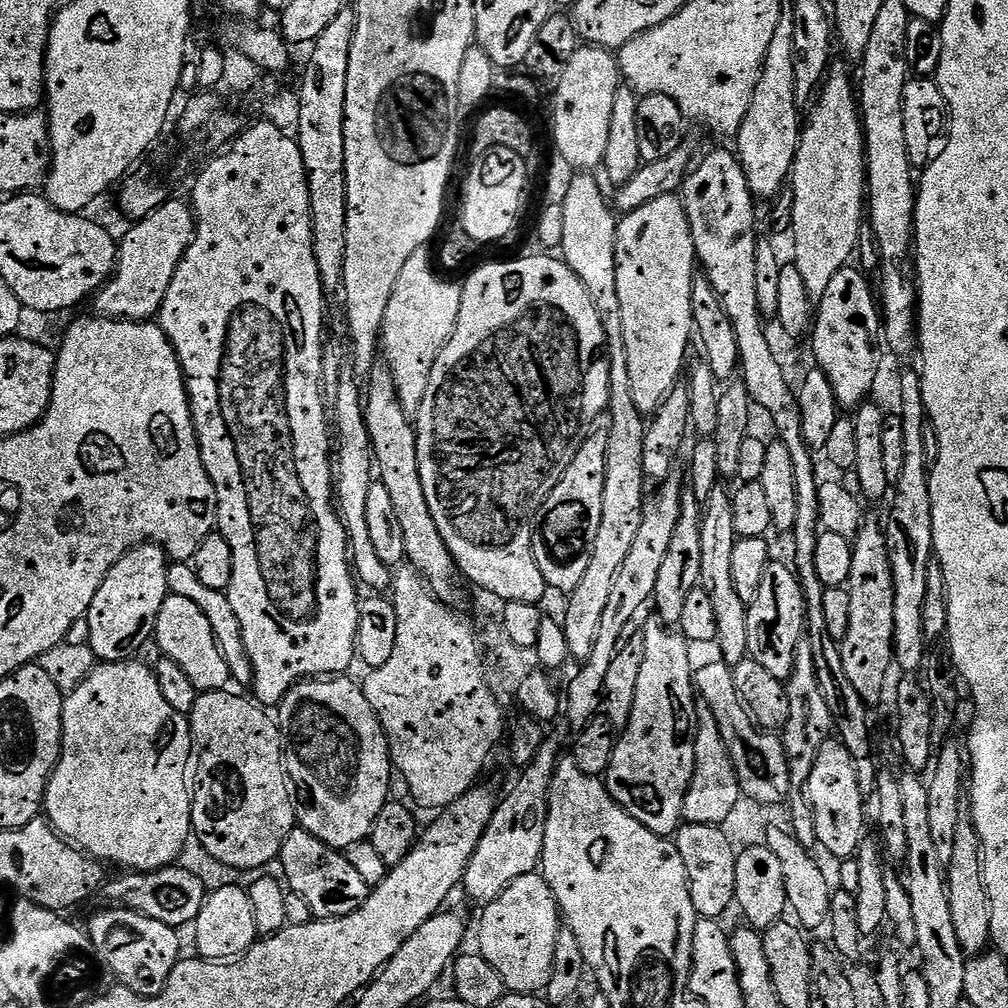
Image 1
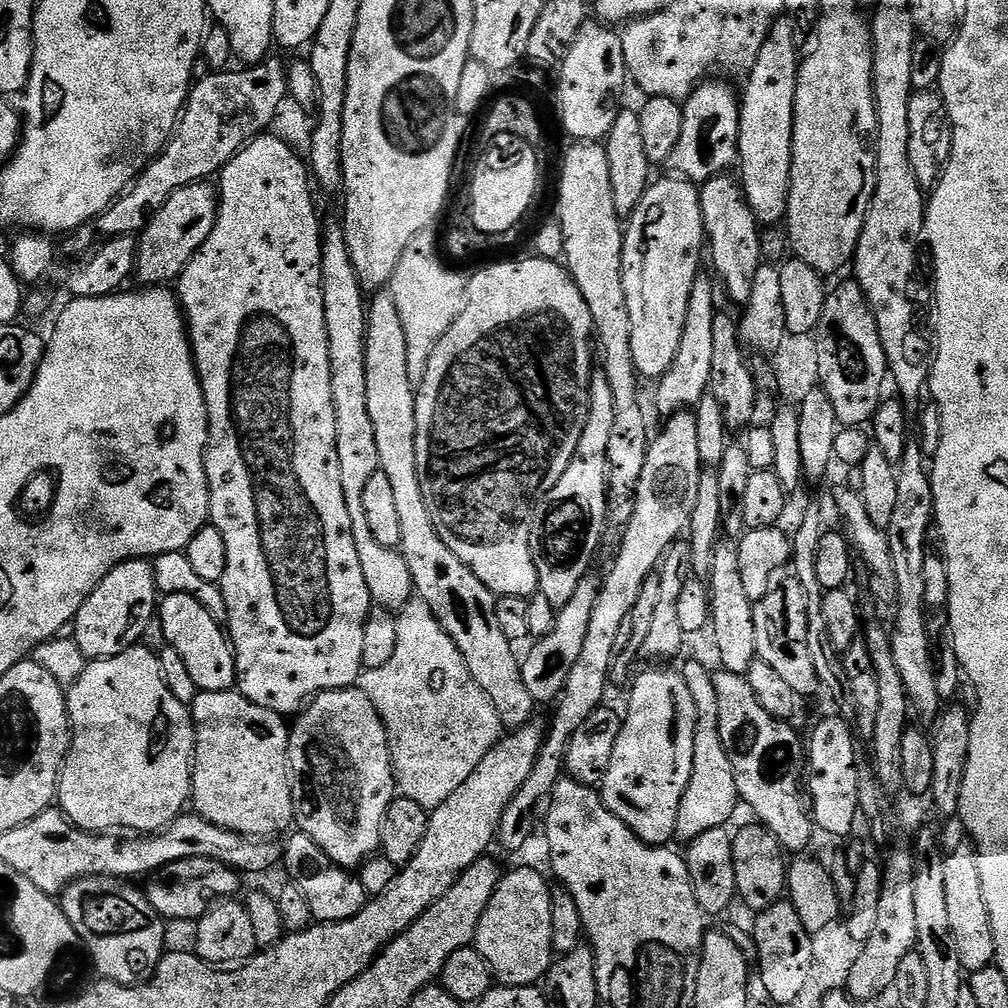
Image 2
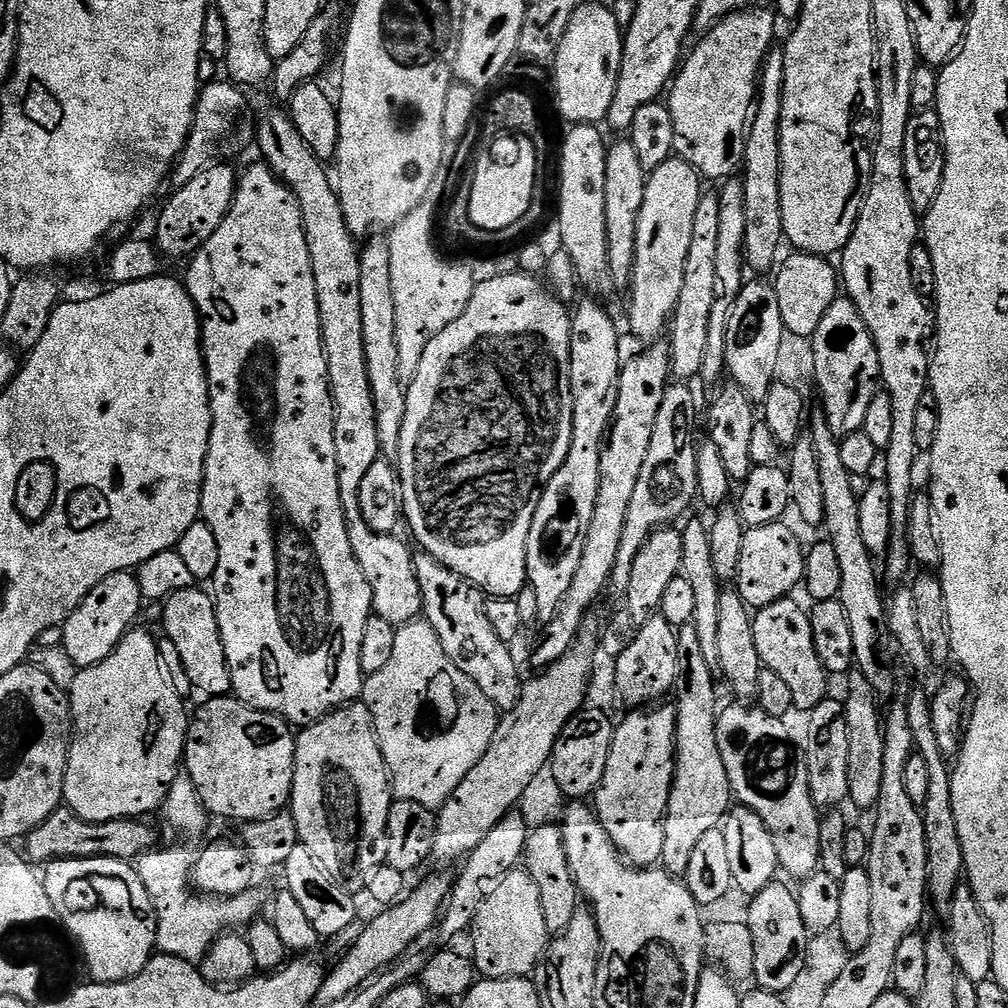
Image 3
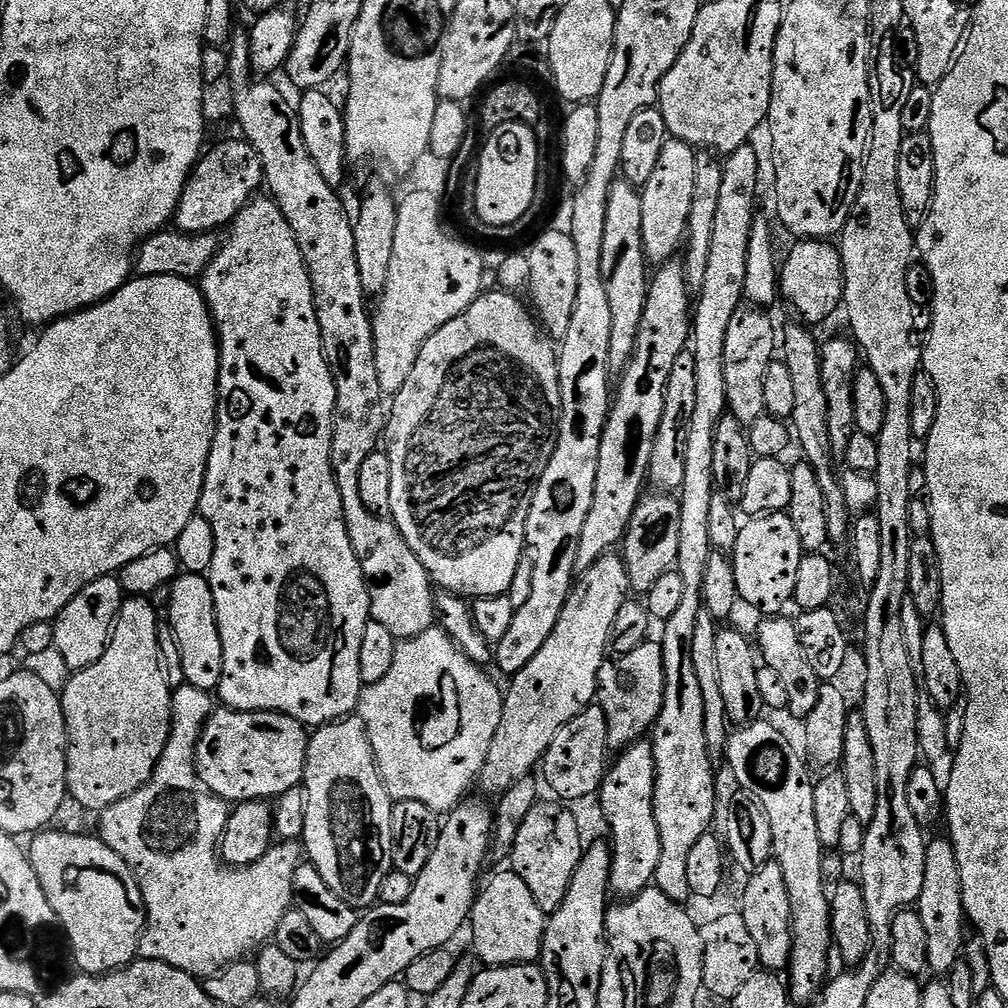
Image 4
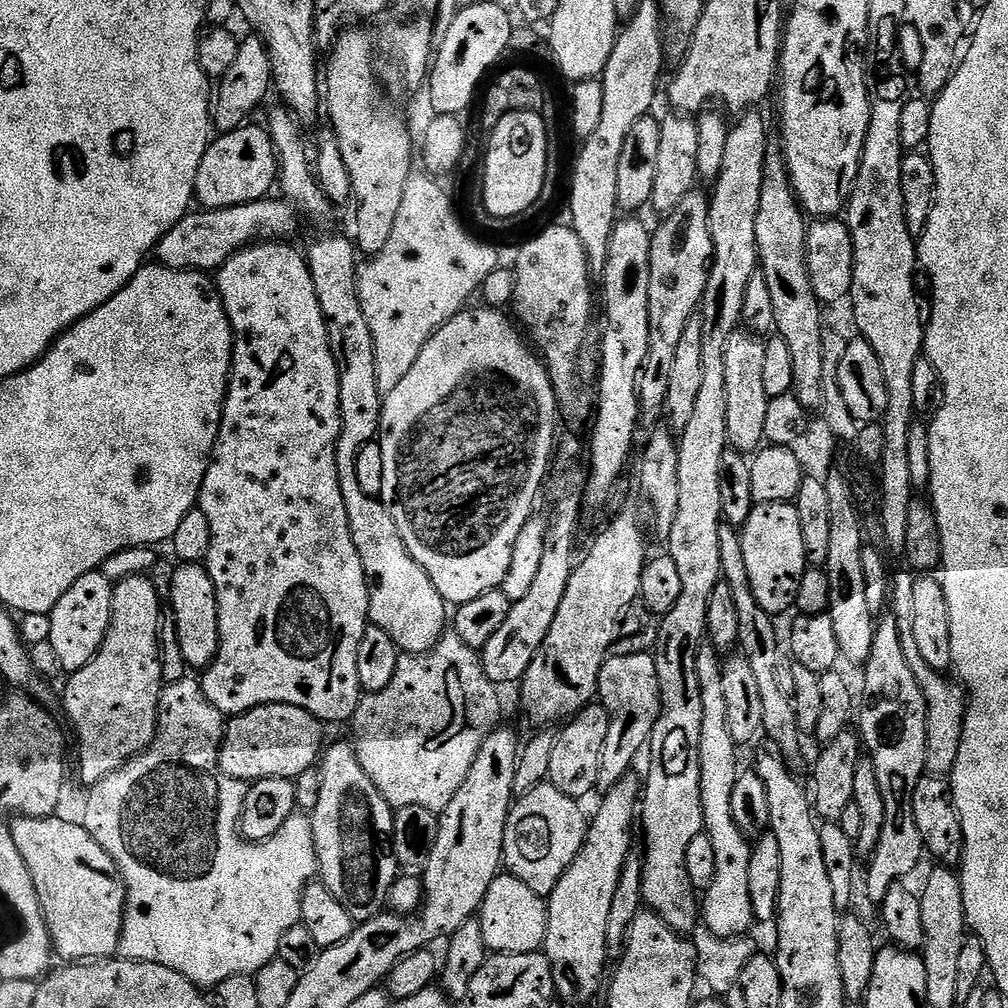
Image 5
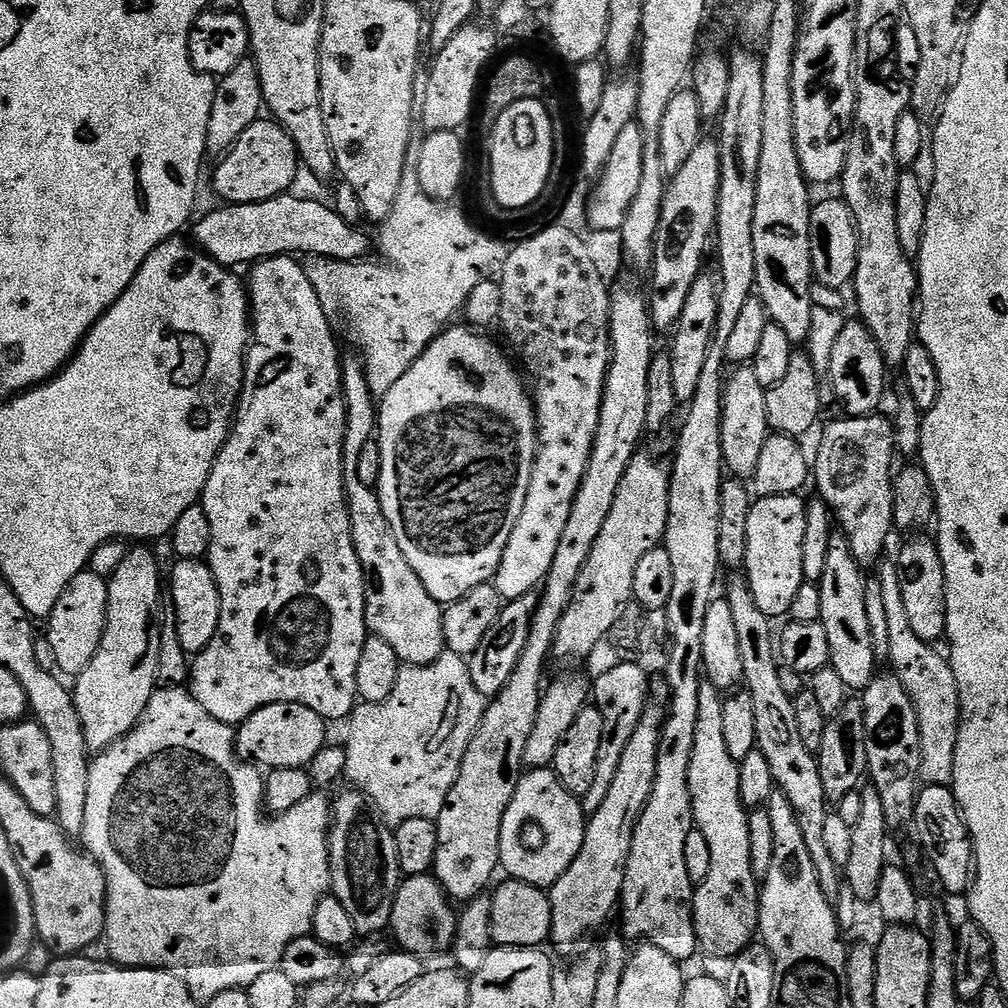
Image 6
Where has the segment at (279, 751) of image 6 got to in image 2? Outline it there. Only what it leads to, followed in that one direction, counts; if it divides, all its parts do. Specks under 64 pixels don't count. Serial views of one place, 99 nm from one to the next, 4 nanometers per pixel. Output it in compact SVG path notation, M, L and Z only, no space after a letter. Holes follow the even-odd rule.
M239 690L230 692L201 692L197 691L194 702L190 706L192 713L192 725L196 731L196 750L192 762L192 795L191 803L196 803L195 811L202 818L214 822L214 826L220 826L231 832L237 832L243 836L253 838L276 838L279 832L287 833L293 827L292 814L292 773L288 770L288 729L285 717L280 716L274 710L266 710L254 702L250 702Z

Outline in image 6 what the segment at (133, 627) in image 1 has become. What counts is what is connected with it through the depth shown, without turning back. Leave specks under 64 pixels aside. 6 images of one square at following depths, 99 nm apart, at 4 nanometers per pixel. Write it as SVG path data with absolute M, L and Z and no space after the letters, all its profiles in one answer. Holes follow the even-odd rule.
M91 570L78 573L74 582L70 582L70 586L66 586L62 598L58 598L52 613L46 617L46 624L48 624L46 639L54 650L57 669L65 677L75 678L80 675L82 670L86 670L86 666L90 666L94 654L98 654L100 649L107 617L107 579L94 574Z

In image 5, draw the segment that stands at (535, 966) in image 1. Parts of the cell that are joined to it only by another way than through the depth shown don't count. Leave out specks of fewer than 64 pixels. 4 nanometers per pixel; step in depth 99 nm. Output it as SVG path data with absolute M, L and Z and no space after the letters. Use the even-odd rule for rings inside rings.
M501 874L494 878L494 882L490 882L490 890L486 890L478 919L482 926L484 947L489 953L526 954L543 949L548 921L545 897L534 894L534 890L530 890L530 886L518 878Z

